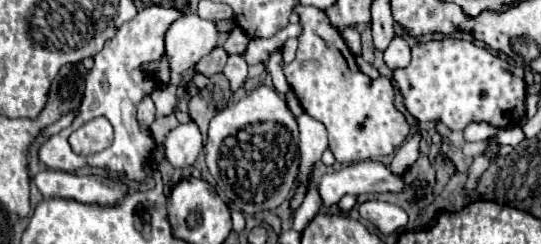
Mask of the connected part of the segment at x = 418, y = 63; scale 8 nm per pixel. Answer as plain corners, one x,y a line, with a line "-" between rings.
443,39
443,41
429,41
417,43
411,49
411,65
405,69
393,71
393,79
397,81
407,111
417,121
443,121
449,129
461,131
473,121
487,121
495,127
511,127
519,123
521,113
515,111
515,105
525,105
525,81
523,69
509,65
507,61
491,55
487,49
473,45
473,41
459,41
459,39

